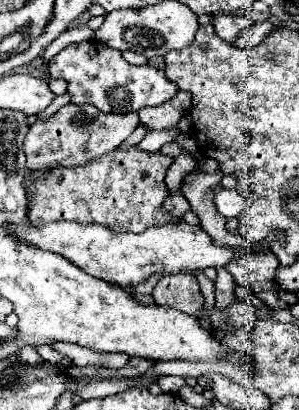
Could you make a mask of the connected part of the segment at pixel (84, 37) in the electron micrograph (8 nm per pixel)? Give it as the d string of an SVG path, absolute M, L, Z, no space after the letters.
M81 24L61 33L43 52L42 58L45 62L45 67L41 79L48 81L48 63L59 51L63 50L67 45L89 41L90 39L93 40L94 37L95 32L91 30L87 24Z

